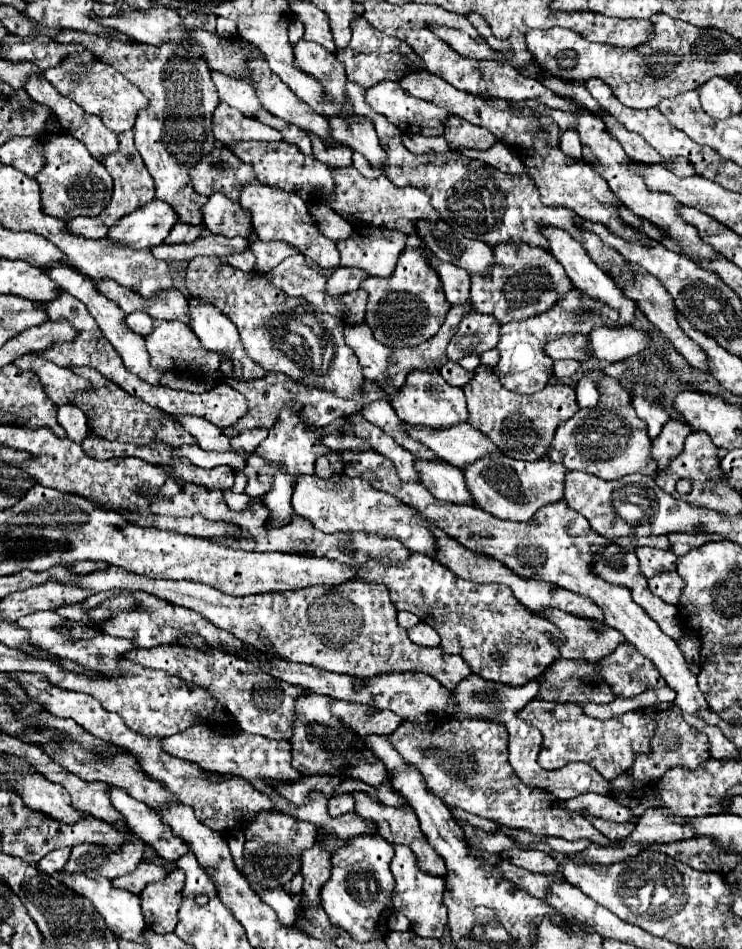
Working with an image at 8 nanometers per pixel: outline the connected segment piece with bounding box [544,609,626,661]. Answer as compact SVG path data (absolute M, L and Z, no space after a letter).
M548 609L544 617L562 631L566 643L560 641L558 649L566 659L586 659L600 661L600 657L608 657L612 649L626 643L624 635L616 629L604 629L604 633L596 633L588 619L580 619L576 615L564 613L560 609Z

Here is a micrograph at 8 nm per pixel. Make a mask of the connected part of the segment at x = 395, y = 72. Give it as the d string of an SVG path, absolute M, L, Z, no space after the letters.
M356 17L356 21L352 21L350 27L352 27L352 39L348 47L336 53L336 57L346 65L346 75L350 81L362 87L372 87L380 81L398 81L402 75L410 71L426 71L422 59L404 41L398 41L374 29L364 17Z

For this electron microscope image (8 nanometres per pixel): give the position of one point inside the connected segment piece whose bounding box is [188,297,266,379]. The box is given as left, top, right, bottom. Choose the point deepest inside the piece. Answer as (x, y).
(216, 332)

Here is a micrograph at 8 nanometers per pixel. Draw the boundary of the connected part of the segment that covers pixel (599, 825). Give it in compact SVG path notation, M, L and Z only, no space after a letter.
M588 817L588 819L590 819L592 825L594 825L602 835L606 835L610 841L624 839L624 837L628 837L628 833L632 833L632 829L634 829L634 823L632 823L632 821L626 821L626 823L614 823L614 821L598 819L598 817Z

